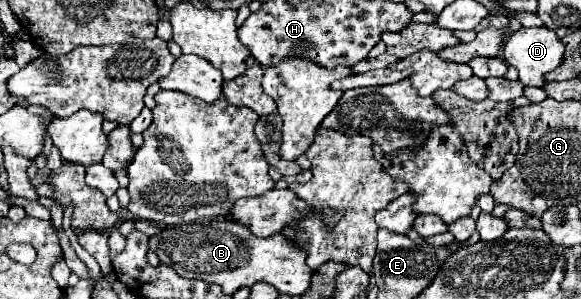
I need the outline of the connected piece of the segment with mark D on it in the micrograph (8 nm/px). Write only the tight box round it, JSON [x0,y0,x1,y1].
[503,28,563,88]

